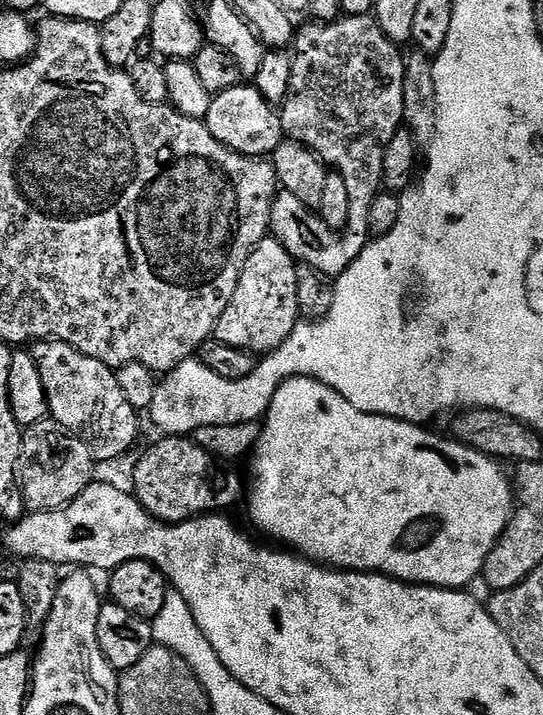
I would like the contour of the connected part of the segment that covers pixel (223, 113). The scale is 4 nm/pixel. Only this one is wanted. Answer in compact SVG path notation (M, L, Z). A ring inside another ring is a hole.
M259 87L228 88L211 101L211 108L206 117L206 123L211 128L216 139L233 153L241 152L244 158L268 158L271 152L276 152L286 140L286 124L280 121L280 116L271 108L269 97Z

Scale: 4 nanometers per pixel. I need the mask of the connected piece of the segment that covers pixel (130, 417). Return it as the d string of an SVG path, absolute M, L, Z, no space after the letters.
M67 344L65 348L52 348L52 352L44 352L44 372L48 372L47 388L52 388L52 395L47 397L50 416L61 424L59 426L61 429L91 442L108 456L124 456L135 446L136 439L140 436L142 416L131 404L126 391L122 390L117 373L109 365L78 351L73 344Z

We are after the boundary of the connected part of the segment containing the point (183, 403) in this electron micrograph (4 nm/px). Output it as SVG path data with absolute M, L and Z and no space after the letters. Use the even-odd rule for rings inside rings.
M193 358L184 360L176 368L167 373L156 385L151 406L148 409L153 424L169 436L190 436L199 429L218 425L238 425L257 423L271 411L273 404L281 393L279 388L264 388L264 373L255 371L246 377L229 377L212 367L209 363L198 362Z

